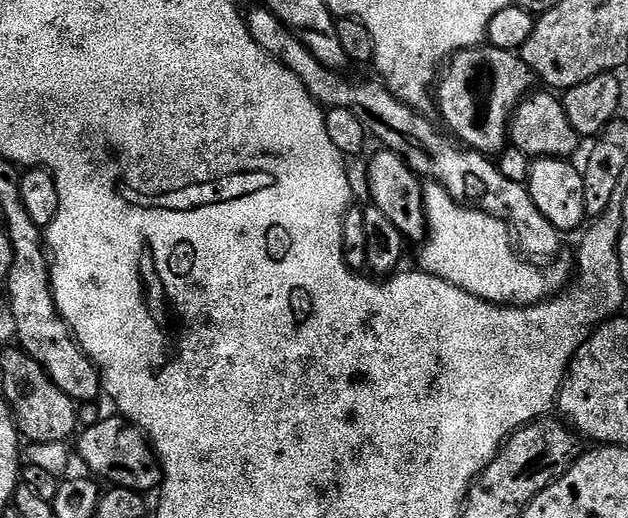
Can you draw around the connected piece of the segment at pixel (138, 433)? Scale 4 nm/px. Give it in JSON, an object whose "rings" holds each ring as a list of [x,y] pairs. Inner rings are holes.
{"rings":[[[119,415],[104,417],[96,421],[84,434],[79,434],[80,442],[74,445],[75,452],[80,452],[80,461],[93,478],[107,483],[133,489],[148,495],[150,491],[159,490],[162,474],[160,463],[156,459],[156,450],[152,448],[145,433],[132,422]],[[101,477],[101,478],[100,478]],[[104,480],[104,481],[103,481]]]}

